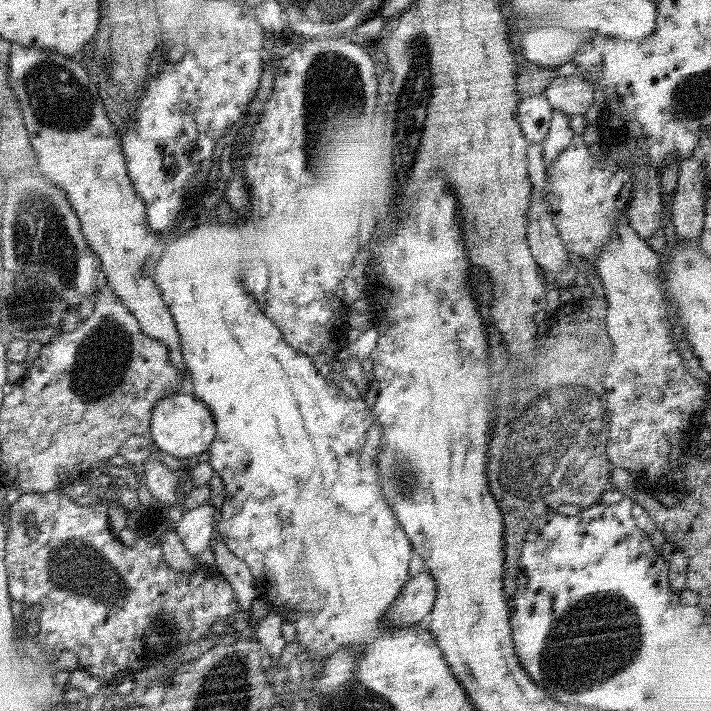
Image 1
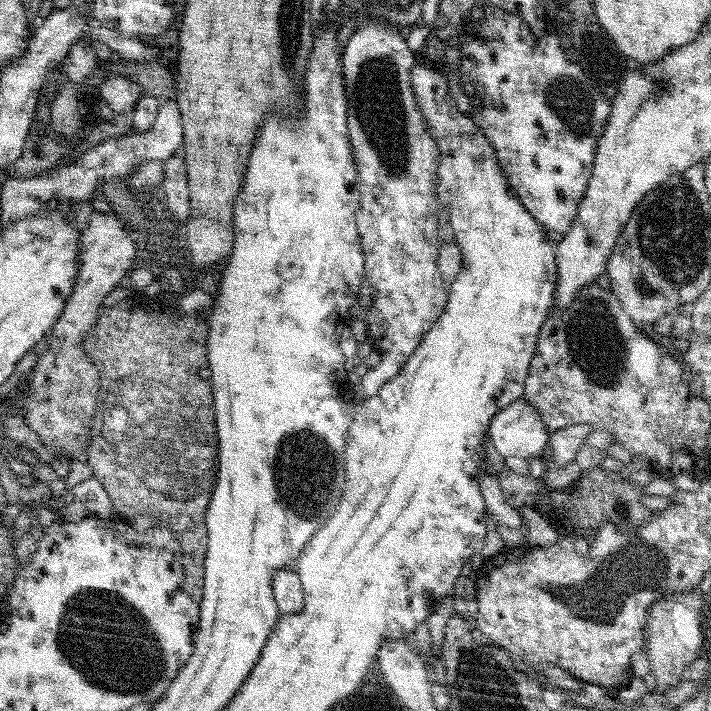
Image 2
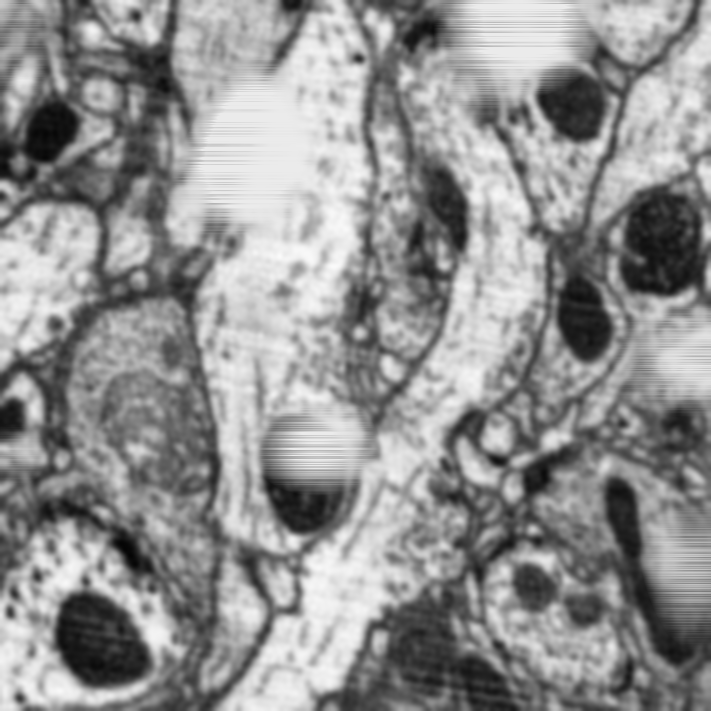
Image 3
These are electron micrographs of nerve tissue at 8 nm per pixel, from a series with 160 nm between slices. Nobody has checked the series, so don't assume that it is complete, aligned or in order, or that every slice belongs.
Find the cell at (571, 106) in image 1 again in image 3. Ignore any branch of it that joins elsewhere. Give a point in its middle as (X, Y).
(101, 92)

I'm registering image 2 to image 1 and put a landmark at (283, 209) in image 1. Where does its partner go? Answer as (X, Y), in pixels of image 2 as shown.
(427, 209)

